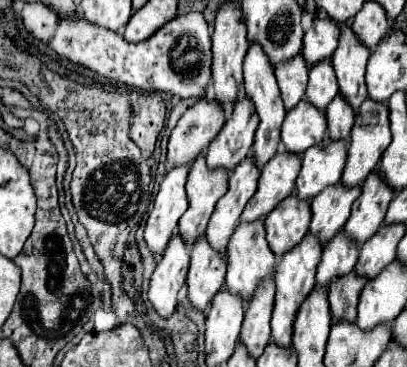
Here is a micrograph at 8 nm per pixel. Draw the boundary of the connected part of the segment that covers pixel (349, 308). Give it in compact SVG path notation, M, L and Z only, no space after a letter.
M355 272L343 276L341 280L335 280L329 288L329 308L331 308L331 318L333 322L347 320L355 322L357 318L357 302L359 294L365 286L365 278L355 276Z

